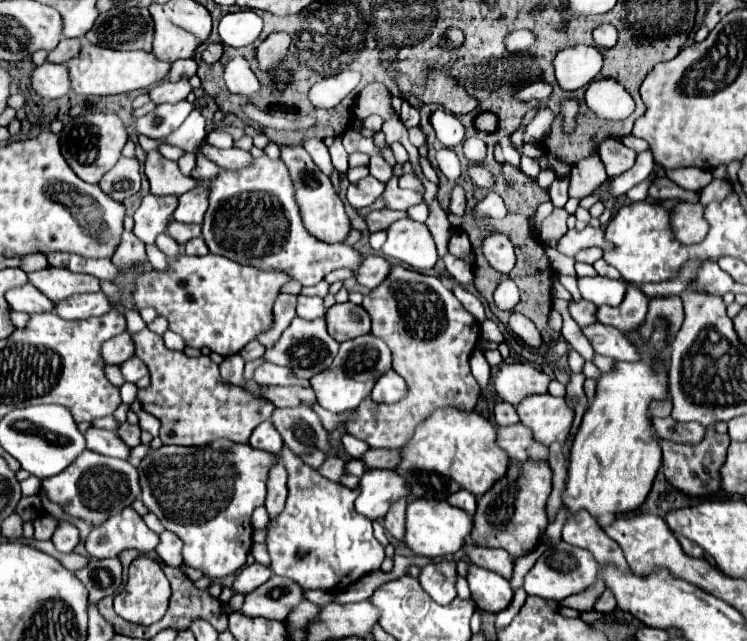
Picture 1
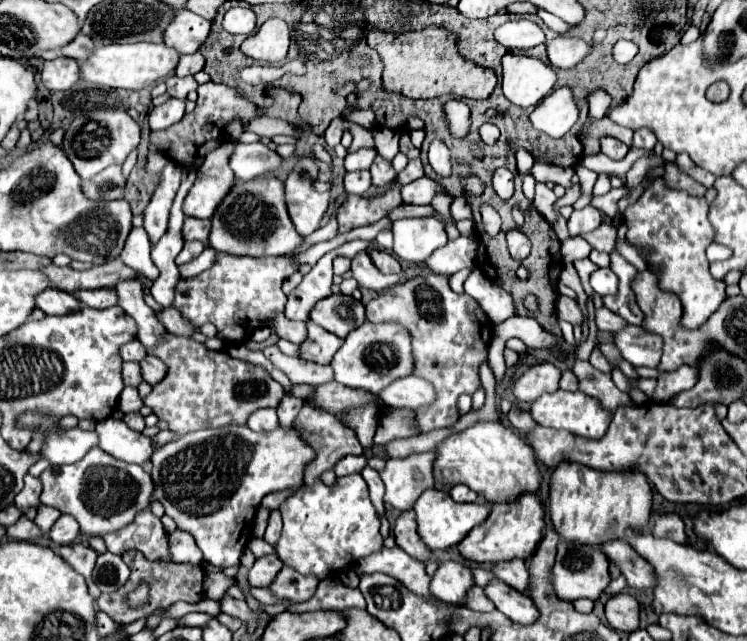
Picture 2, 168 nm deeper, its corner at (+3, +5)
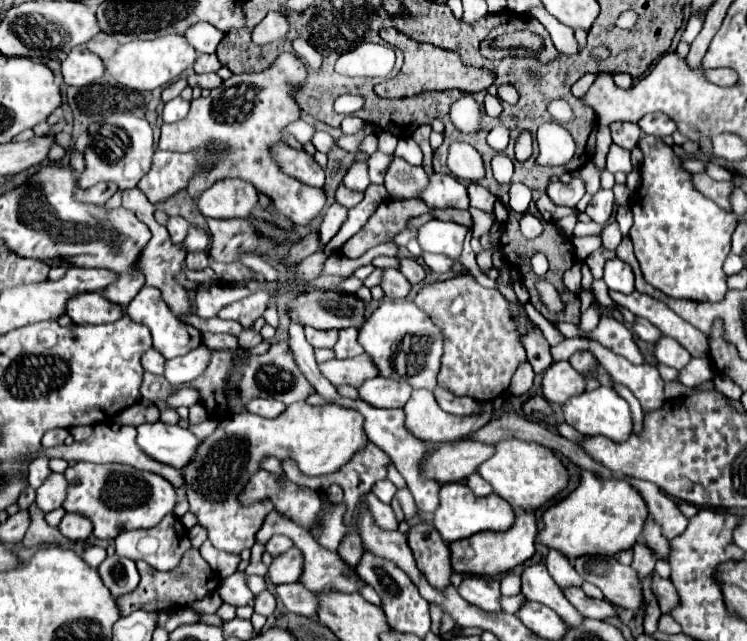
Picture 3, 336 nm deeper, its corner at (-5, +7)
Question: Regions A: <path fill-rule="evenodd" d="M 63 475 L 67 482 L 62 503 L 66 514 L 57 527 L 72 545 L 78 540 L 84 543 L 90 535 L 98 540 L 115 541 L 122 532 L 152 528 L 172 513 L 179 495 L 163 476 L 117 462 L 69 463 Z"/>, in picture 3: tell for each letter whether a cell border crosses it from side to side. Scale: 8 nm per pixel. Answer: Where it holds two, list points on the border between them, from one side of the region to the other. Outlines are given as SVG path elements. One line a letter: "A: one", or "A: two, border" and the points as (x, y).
A: two, border (66, 513), (75, 512), (87, 517), (92, 524), (92, 534)

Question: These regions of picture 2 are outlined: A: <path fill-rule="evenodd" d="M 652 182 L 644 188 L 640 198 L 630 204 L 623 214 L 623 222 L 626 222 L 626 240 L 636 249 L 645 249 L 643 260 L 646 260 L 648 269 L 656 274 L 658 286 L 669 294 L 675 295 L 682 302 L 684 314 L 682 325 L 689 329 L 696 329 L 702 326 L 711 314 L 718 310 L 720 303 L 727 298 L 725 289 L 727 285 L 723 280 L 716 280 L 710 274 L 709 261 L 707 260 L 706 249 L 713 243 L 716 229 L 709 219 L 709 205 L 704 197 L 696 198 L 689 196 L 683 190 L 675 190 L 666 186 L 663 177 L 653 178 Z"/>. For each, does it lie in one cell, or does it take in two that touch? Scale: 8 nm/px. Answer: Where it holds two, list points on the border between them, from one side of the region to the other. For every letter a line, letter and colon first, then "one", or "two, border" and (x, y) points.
A: one

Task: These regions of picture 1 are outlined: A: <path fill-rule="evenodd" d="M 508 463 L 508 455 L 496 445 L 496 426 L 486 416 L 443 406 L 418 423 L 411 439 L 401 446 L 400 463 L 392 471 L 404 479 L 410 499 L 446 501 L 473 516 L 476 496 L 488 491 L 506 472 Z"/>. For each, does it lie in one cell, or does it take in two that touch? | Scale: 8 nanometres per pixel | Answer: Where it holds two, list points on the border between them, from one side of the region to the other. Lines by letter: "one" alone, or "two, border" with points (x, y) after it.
A: two, border (476, 495), (464, 488), (460, 488), (453, 492), (446, 500)

